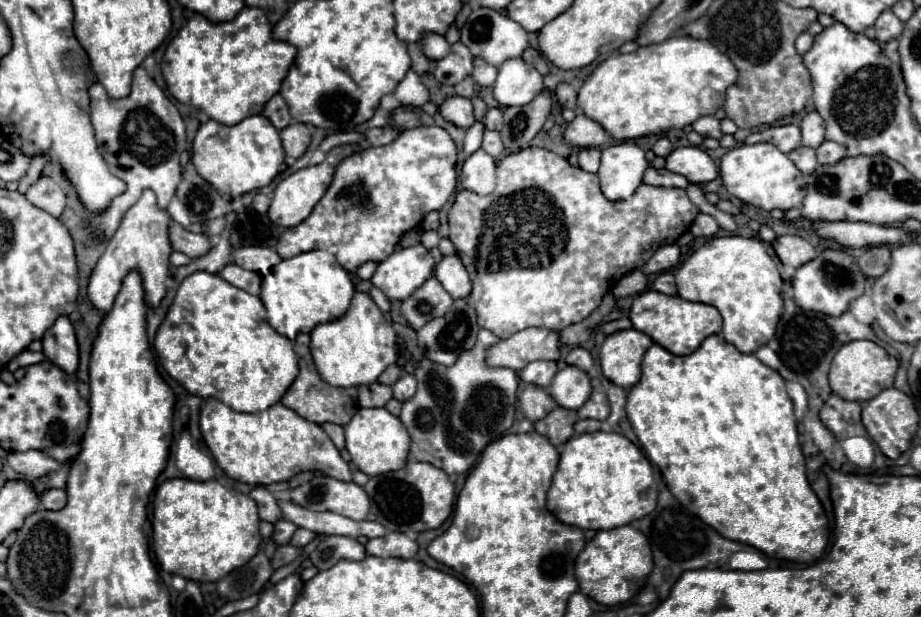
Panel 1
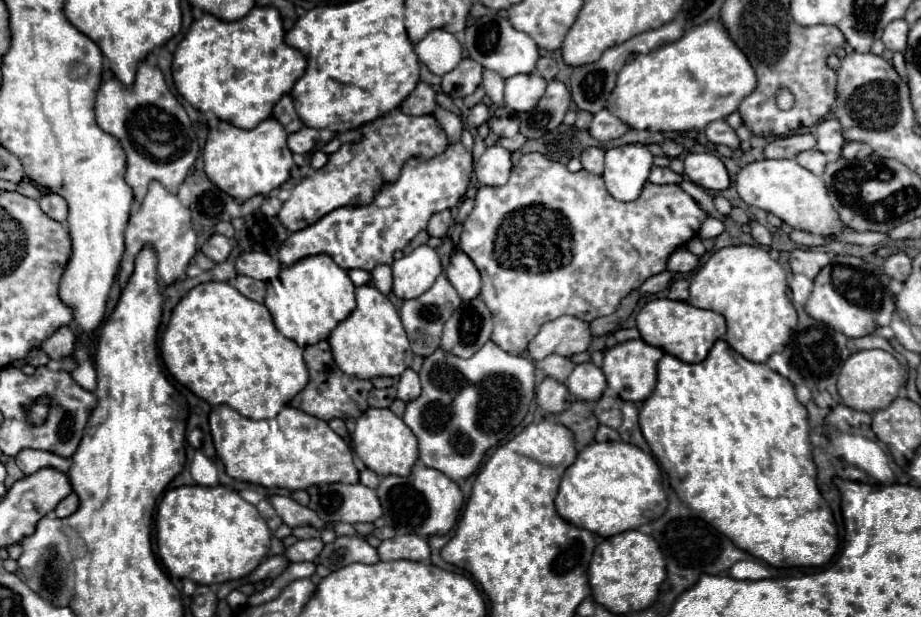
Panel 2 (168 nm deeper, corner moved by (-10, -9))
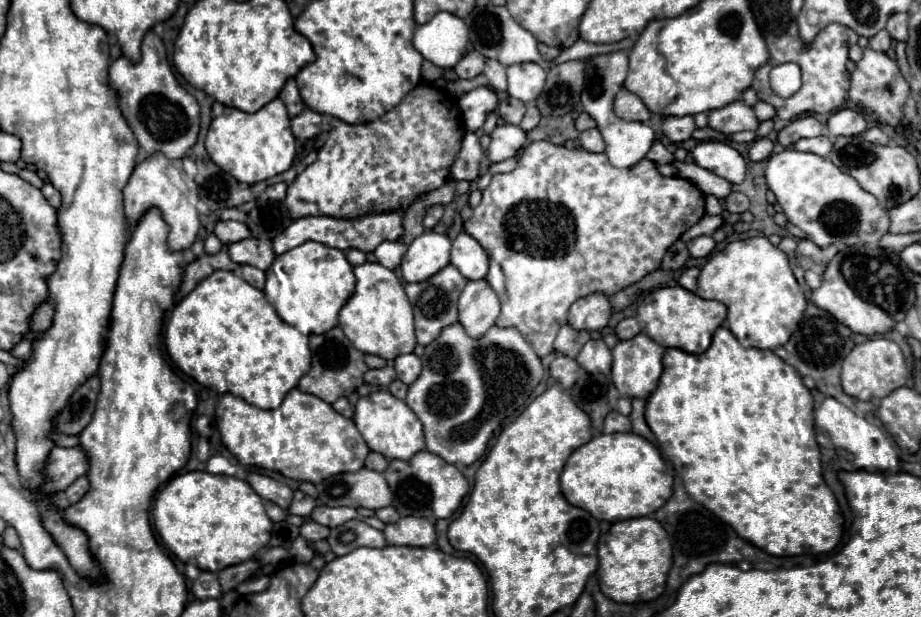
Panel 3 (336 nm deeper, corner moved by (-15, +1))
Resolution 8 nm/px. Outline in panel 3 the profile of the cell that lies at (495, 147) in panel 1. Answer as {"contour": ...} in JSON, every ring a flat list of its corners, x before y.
{"contour":[[528,105,528,111,526,111,520,127,522,127,524,131,530,131,530,129,534,129,534,127,538,125,538,121,540,121,540,111,536,109,536,105]]}

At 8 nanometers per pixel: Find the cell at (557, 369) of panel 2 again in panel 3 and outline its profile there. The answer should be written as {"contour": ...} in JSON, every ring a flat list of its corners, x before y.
{"contour":[[564,323,554,341,554,349,556,349,556,353,576,357,588,339,590,339,590,331,576,331,568,323]]}

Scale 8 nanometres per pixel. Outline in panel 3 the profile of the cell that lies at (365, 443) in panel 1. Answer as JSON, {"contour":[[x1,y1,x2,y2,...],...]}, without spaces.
{"contour":[[372,391,370,395,360,397,354,407,354,423,366,439,368,447,388,459,408,461,408,457,424,449,424,433,418,417,412,413,412,409,408,409,402,399,394,397,390,391]]}

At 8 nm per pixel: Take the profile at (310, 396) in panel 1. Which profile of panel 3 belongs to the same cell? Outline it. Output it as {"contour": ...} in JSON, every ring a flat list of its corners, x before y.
{"contour":[[334,327,322,335,310,335,310,351,312,351,312,367,298,383,300,391,312,393,324,399,326,403,334,403,338,397,348,397,354,389,358,389,364,383,362,375,368,371,364,363,364,353,360,353,344,337,340,327]]}

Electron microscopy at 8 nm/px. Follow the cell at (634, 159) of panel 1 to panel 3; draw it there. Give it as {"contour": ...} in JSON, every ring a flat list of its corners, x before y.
{"contour":[[616,51,616,53,608,53,608,55,590,57,590,59,586,59,586,63,588,63,586,65,586,89,582,93,582,107,596,121,596,125,604,137,604,143,606,143,604,153,608,155,608,161,614,167,630,169,646,157,648,149,654,143,654,131,646,123,620,121,620,117,616,117,616,113,612,109,614,97,622,89,622,83,628,73,628,57,622,51]]}

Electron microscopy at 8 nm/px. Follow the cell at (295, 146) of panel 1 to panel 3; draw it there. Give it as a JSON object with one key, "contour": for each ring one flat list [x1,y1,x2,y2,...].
{"contour":[[306,107,300,115,292,119,292,133,298,141,308,141,320,133,320,123,322,123,322,115]]}

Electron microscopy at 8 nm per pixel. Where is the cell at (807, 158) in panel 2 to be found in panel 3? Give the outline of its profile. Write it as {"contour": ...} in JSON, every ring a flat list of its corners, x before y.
{"contour":[[826,135,820,137,812,137,812,139,800,139,794,143,796,151,808,151,808,153,816,153,816,155,828,155,832,151,832,139]]}

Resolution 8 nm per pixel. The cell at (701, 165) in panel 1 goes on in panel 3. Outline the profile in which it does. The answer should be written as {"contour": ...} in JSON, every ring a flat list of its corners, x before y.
{"contour":[[702,141,692,151,692,159,696,165,728,179,730,183,742,183,746,175,744,157,722,141]]}

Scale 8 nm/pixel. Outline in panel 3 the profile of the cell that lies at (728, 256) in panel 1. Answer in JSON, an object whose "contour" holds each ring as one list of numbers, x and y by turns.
{"contour":[[762,235,748,241,734,241,724,251,714,253,700,271,696,295,716,299,728,307,726,325,742,347,770,351,790,339,806,309,804,291,792,275,788,257]]}

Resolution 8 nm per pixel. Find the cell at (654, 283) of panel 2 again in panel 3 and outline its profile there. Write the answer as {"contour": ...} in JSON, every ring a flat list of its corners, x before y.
{"contour":[[676,241,676,243,668,249,668,253,666,253,666,257,664,257,664,261,662,261,662,269,666,269,666,271,682,269,684,263,688,261,688,257,690,257,690,253,688,253,688,249,686,249,686,243,684,243,684,241]]}

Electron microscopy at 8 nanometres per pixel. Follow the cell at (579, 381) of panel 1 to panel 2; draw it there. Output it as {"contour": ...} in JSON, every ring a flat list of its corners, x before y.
{"contour":[[591,361,577,365,565,385,571,391,571,395,575,395,577,399,587,399,589,403,595,403,607,387,603,371,595,367]]}

